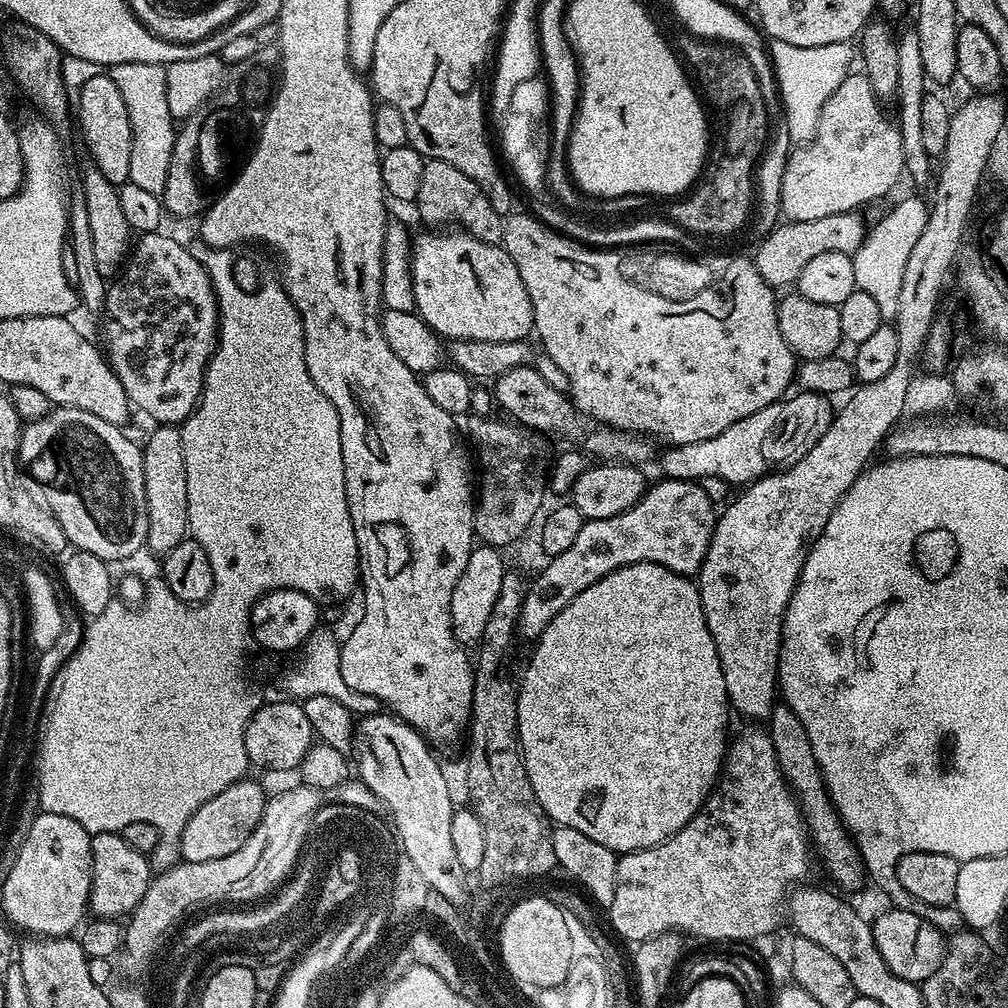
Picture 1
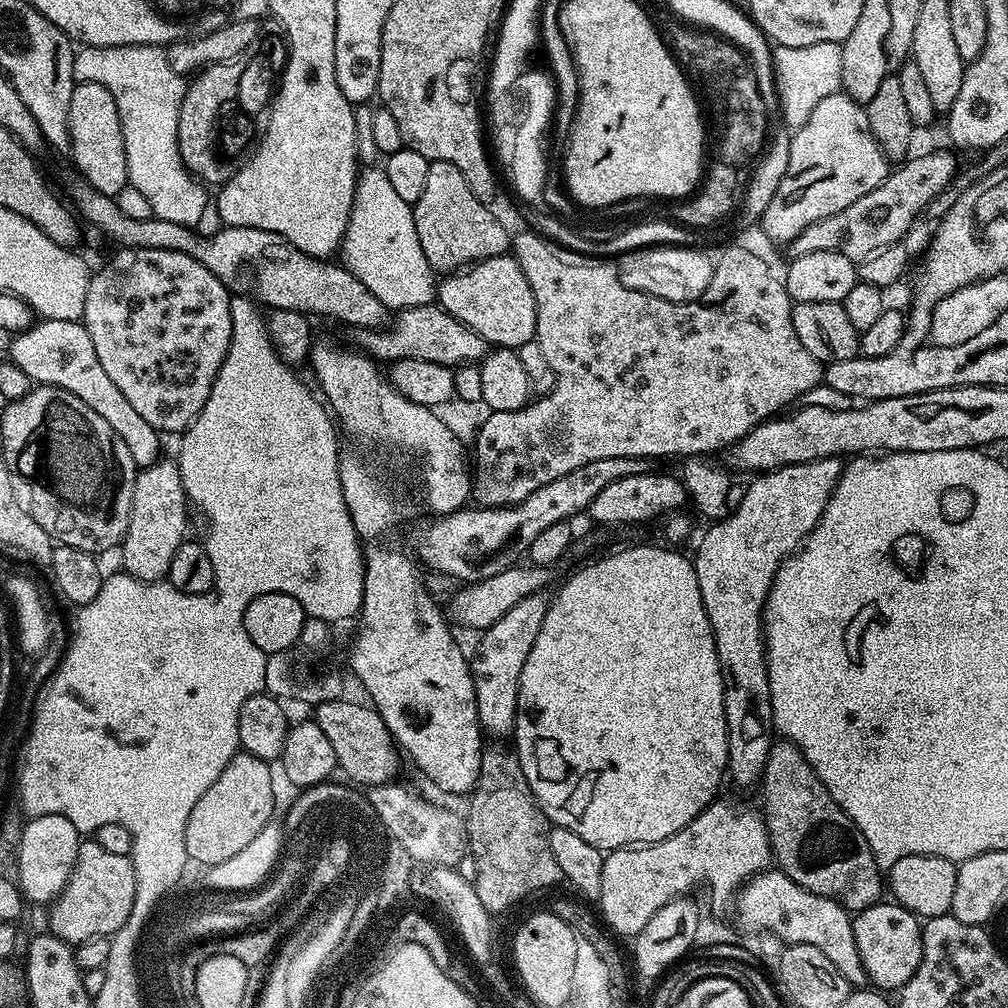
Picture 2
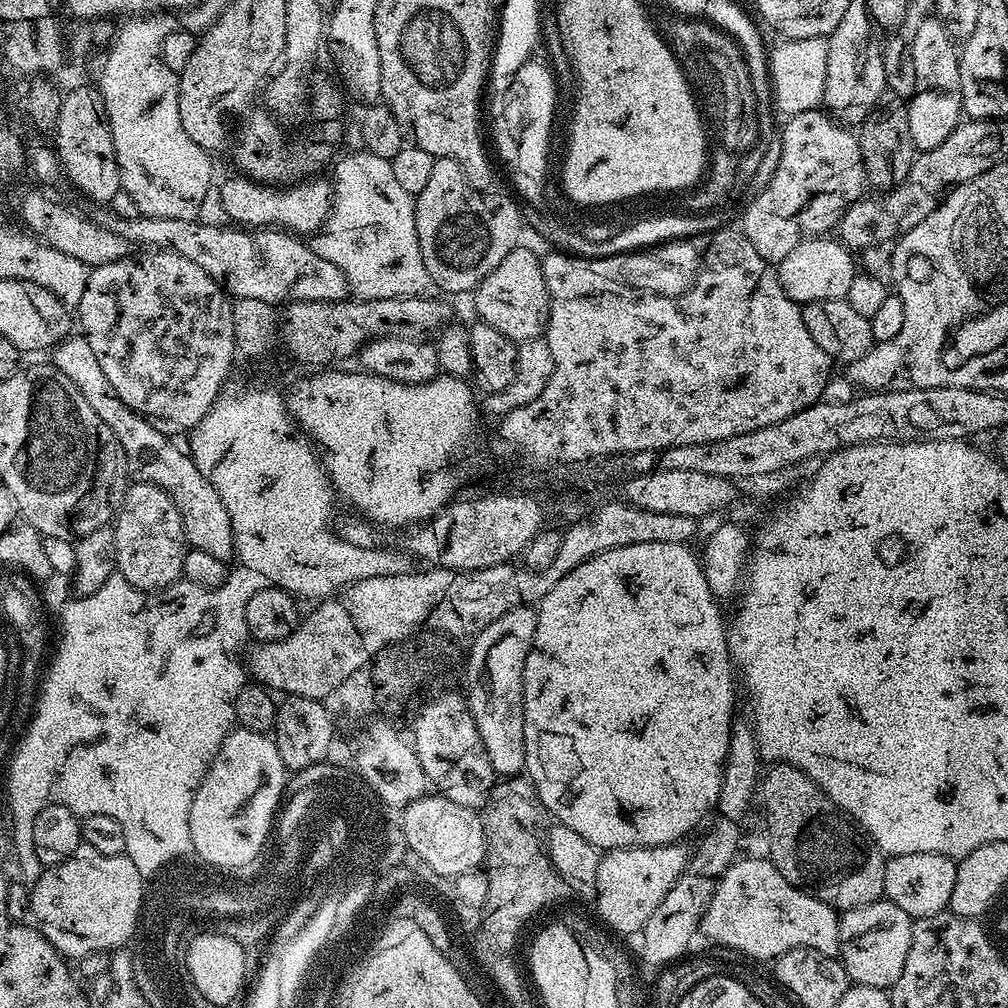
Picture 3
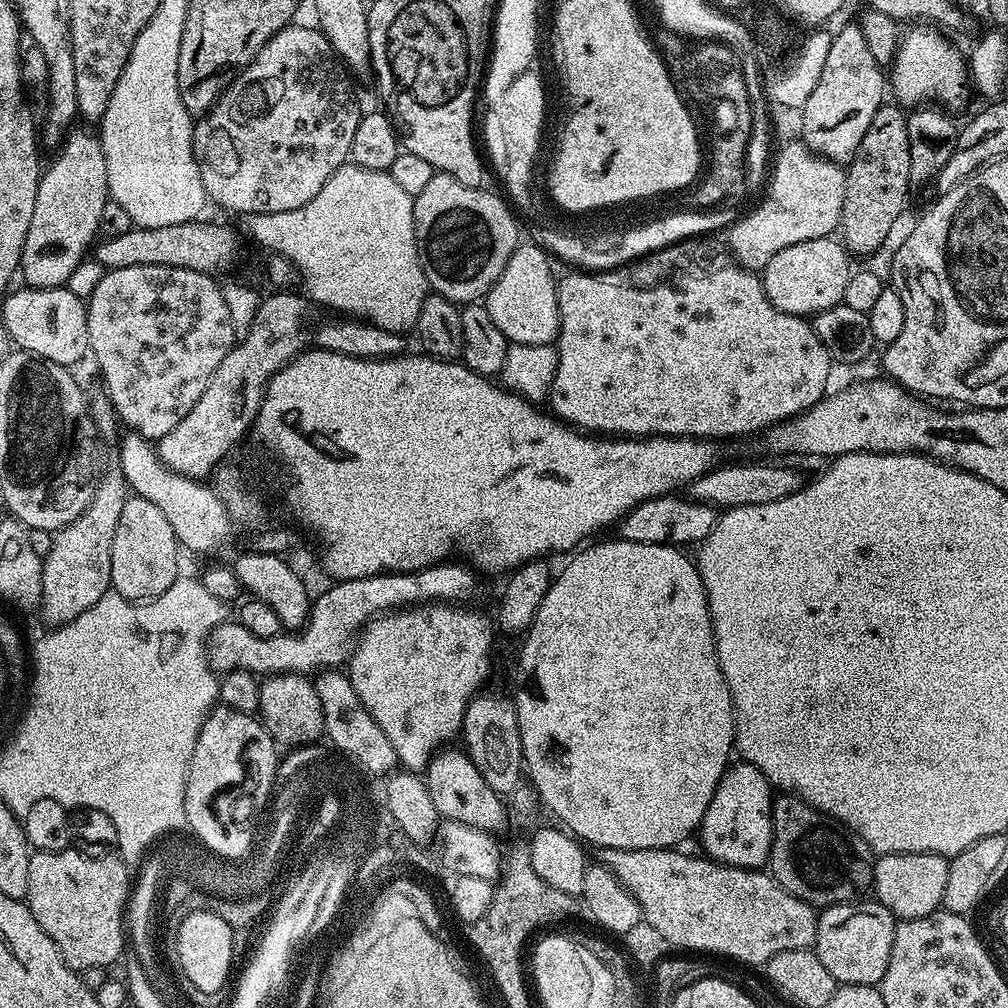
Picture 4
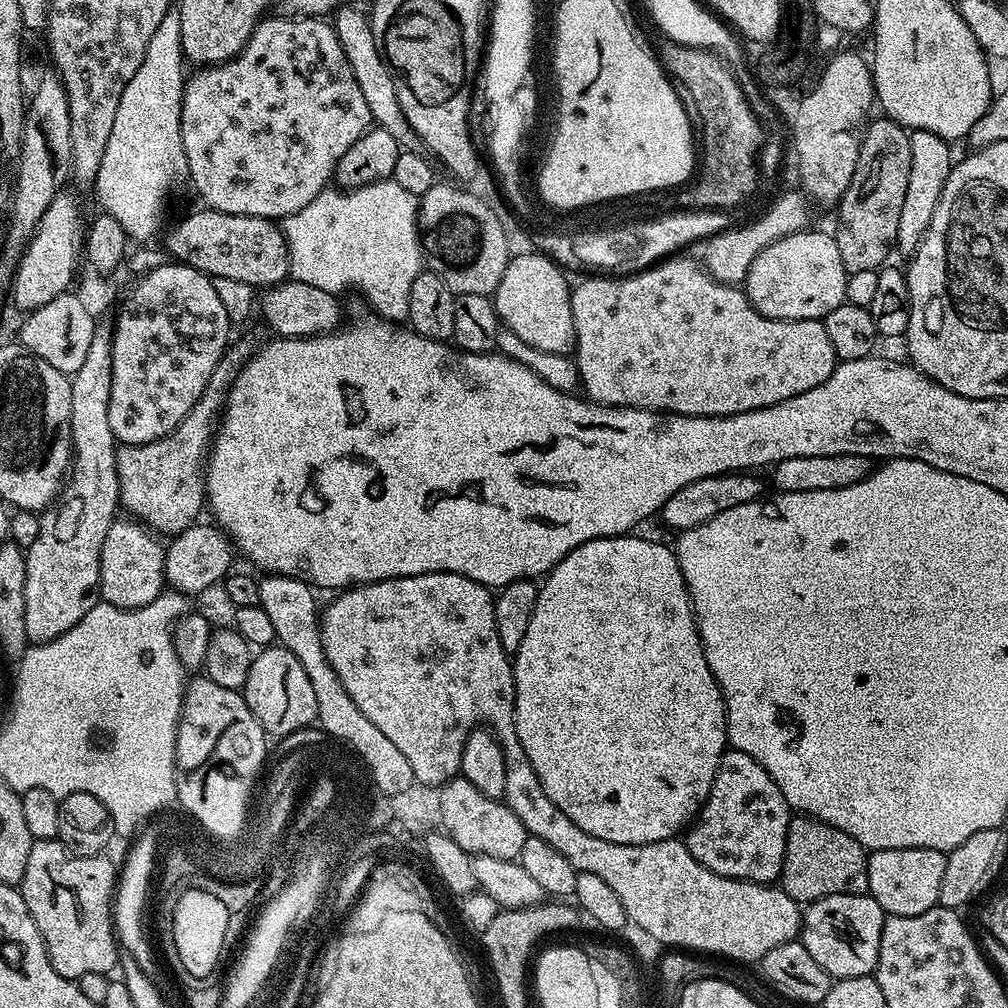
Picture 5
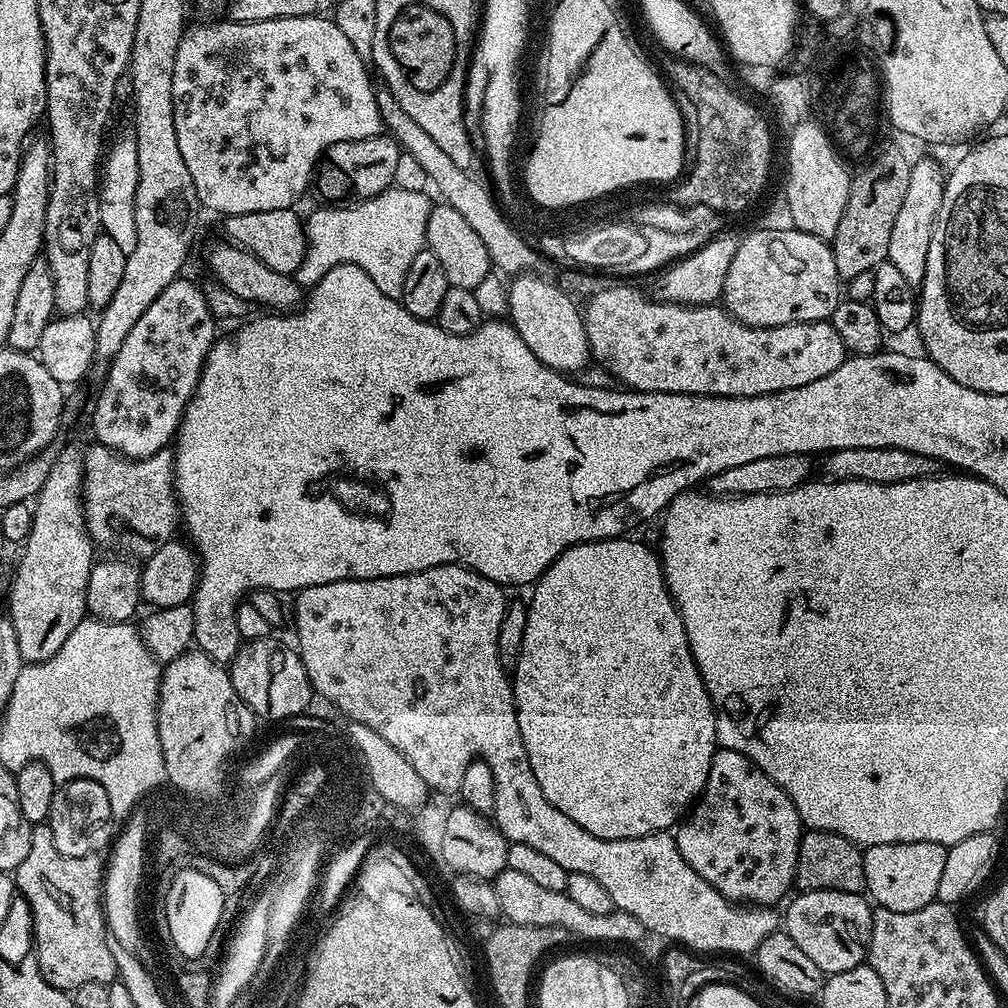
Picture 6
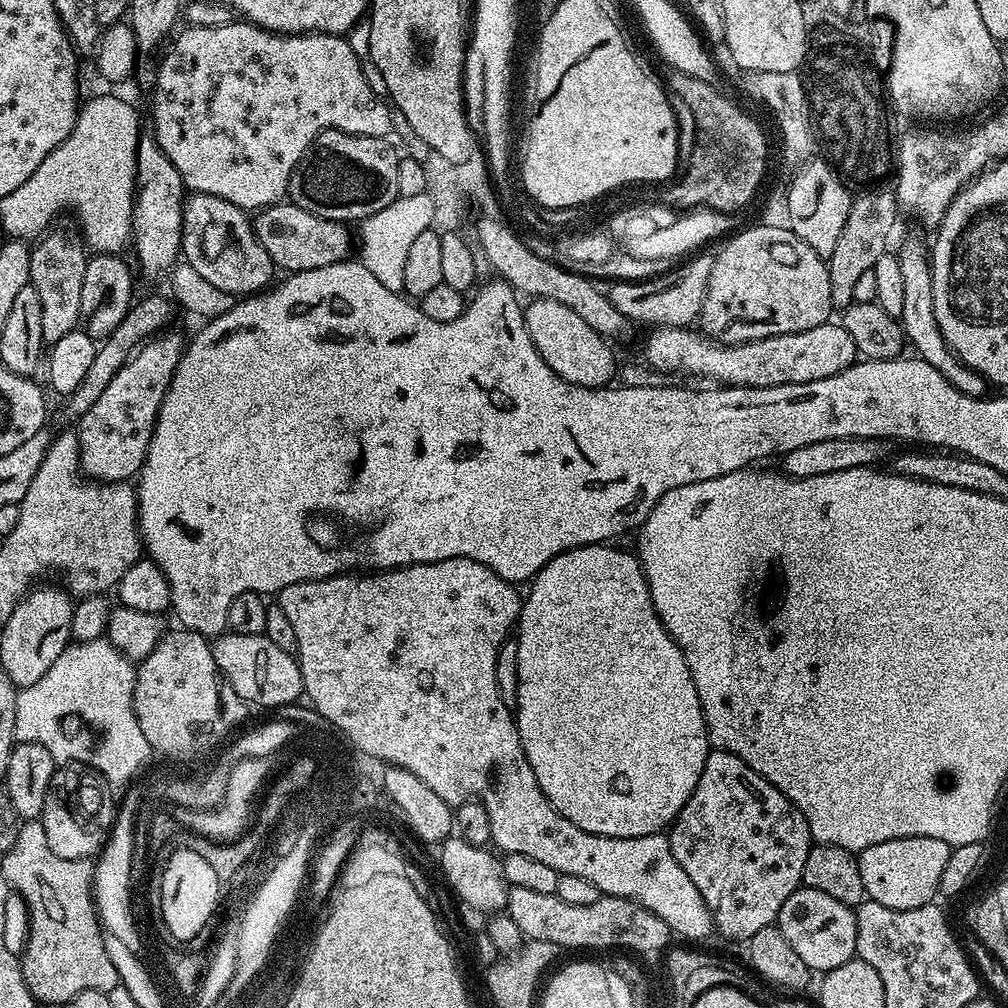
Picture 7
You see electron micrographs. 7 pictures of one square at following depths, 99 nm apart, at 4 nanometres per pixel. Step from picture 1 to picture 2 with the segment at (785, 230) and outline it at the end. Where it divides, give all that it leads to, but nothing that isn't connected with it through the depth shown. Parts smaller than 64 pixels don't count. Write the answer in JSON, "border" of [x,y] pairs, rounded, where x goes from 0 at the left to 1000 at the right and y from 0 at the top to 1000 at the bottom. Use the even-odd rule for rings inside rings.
{"border":[[[939,150],[917,151],[914,155],[906,154],[898,158],[890,166],[894,167],[890,171],[889,168],[882,170],[879,178],[863,188],[863,192],[855,192],[855,196],[851,196],[851,200],[843,200],[839,208],[831,208],[831,212],[823,212],[823,216],[815,216],[800,224],[800,228],[796,228],[796,232],[786,238],[785,253],[792,255],[801,250],[823,248],[847,260],[856,260],[874,246],[894,241],[898,237],[897,233],[904,228],[905,221],[921,210],[923,200],[931,192],[941,189],[943,183],[940,182],[948,171],[949,152]]]}

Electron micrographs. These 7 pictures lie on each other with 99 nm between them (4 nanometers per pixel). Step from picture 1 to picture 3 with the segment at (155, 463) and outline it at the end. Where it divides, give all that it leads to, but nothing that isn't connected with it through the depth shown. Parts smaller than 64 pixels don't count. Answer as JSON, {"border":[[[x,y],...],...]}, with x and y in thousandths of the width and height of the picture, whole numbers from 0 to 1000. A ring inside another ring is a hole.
{"border":[[[128,479],[123,491],[123,499],[119,501],[113,517],[113,538],[115,539],[115,562],[118,570],[123,571],[125,577],[129,577],[133,583],[146,588],[158,587],[161,583],[172,582],[182,572],[185,547],[183,523],[181,514],[177,510],[177,502],[173,502],[165,486],[152,480]]]}

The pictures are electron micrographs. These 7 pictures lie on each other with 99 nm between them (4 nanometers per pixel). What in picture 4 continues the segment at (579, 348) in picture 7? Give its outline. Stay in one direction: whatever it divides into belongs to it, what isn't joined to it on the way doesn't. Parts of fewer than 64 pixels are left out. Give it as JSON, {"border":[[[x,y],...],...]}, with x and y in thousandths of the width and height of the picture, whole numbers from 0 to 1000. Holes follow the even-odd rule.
{"border":[[[529,240],[513,242],[506,260],[494,272],[482,295],[482,305],[490,323],[507,340],[548,341],[556,331],[554,312],[553,271],[548,271],[545,251]]]}

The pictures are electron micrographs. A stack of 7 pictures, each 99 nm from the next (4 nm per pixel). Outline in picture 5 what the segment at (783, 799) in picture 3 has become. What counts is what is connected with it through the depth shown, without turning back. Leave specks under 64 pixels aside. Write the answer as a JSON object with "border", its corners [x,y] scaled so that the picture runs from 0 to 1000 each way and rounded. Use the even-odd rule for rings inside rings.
{"border":[[[790,808],[782,814],[780,847],[772,877],[795,899],[827,887],[855,889],[861,885],[861,851],[862,846],[843,827],[807,810]]]}

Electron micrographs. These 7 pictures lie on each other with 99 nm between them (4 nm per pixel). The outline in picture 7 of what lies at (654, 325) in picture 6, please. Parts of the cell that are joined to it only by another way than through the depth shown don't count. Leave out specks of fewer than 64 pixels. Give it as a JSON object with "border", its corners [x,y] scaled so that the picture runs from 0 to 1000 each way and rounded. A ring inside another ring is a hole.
{"border":[[[833,319],[746,337],[742,341],[720,341],[686,324],[647,325],[644,330],[637,353],[638,360],[644,364],[659,369],[682,369],[687,375],[699,373],[702,376],[699,378],[727,385],[759,385],[808,379],[812,375],[823,375],[851,357],[847,335],[843,335]]]}

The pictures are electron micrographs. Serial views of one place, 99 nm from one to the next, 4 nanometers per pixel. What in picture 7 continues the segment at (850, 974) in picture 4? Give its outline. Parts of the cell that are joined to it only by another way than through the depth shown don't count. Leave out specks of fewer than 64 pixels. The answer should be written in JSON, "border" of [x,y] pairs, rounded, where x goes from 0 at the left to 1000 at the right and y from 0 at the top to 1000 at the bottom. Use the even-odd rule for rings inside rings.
{"border":[[[797,879],[791,881],[788,887],[784,887],[784,891],[780,891],[780,895],[776,895],[770,917],[776,931],[784,935],[784,938],[792,945],[792,950],[796,950],[796,954],[800,954],[807,965],[822,964],[849,948],[851,919],[848,904],[831,895],[831,891],[815,887],[815,883]]]}

